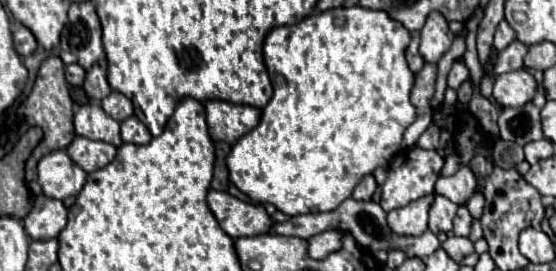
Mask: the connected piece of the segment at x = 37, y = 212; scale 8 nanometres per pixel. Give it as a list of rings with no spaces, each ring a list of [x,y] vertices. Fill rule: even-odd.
[[[45,194],[35,196],[31,212],[25,216],[25,230],[33,240],[57,238],[67,224],[67,208],[63,200],[49,198]]]

